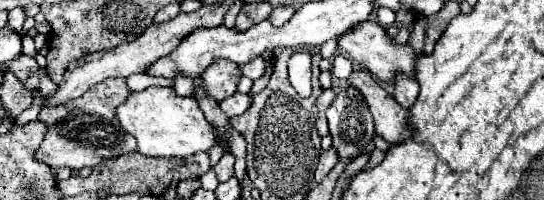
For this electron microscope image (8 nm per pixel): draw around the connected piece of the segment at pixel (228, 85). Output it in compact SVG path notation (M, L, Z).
M220 61L220 63L212 63L212 67L208 67L200 77L202 77L202 87L208 93L208 97L214 97L220 103L226 97L236 93L240 71L236 63Z

